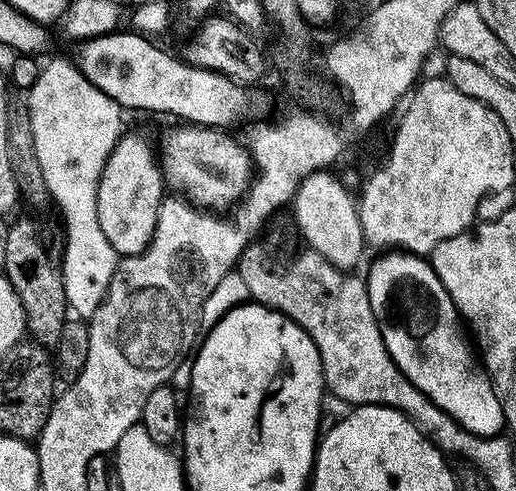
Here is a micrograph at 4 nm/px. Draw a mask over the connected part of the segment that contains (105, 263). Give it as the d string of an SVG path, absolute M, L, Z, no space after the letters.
M64 58L43 65L26 97L46 190L66 217L66 254L64 250L61 263L66 301L69 309L78 313L75 315L89 316L108 292L108 284L120 261L120 255L108 244L108 236L100 232L96 196L104 164L124 133L122 109L88 81L71 59Z

